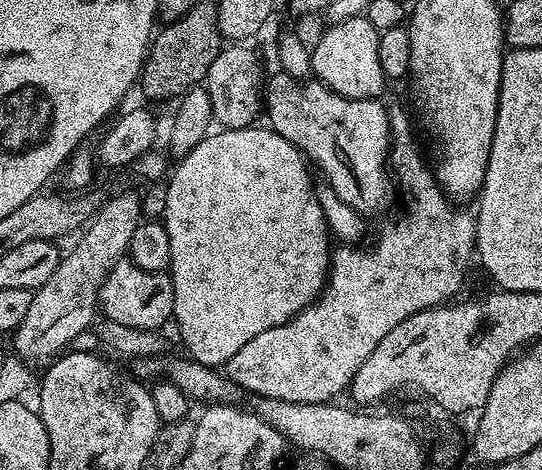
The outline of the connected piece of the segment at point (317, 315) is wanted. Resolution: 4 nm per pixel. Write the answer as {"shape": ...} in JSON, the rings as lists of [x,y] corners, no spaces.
{"shape":[[[392,108],[389,113],[391,121],[391,148],[389,150],[389,165],[393,170],[394,176],[397,178],[397,189],[403,192],[403,214],[396,219],[395,225],[387,225],[379,233],[379,238],[375,241],[372,249],[363,249],[367,247],[356,247],[353,245],[340,244],[339,250],[336,248],[331,255],[331,268],[327,278],[327,284],[322,293],[311,302],[307,308],[302,309],[296,317],[291,317],[285,323],[281,323],[277,327],[269,327],[269,331],[261,331],[261,335],[257,335],[254,339],[249,339],[249,343],[245,343],[245,347],[241,347],[241,351],[237,351],[237,355],[233,355],[233,359],[229,359],[225,366],[225,376],[231,380],[234,385],[238,385],[240,389],[247,390],[248,394],[257,397],[268,397],[269,399],[281,399],[289,403],[331,403],[336,400],[335,397],[339,392],[346,390],[350,386],[351,381],[357,375],[357,371],[361,367],[361,363],[365,363],[365,359],[369,359],[369,355],[373,355],[373,347],[377,347],[377,343],[381,343],[381,339],[385,339],[385,335],[389,335],[389,331],[393,331],[393,327],[397,327],[397,323],[401,323],[405,319],[409,319],[409,315],[420,313],[422,309],[433,309],[442,306],[444,303],[450,302],[455,292],[463,285],[463,276],[467,273],[467,260],[472,260],[475,248],[475,217],[467,214],[465,210],[458,209],[456,202],[439,186],[435,181],[434,172],[423,162],[423,157],[419,154],[419,145],[415,142],[415,137],[411,134],[411,121],[399,109]]]}

